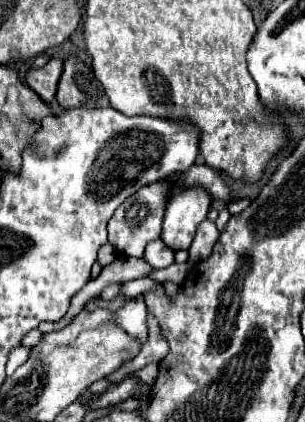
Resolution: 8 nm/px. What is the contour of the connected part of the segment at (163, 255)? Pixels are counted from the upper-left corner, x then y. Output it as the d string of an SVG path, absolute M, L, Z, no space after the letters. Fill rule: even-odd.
M154 240L148 244L148 248L144 252L144 260L148 260L148 264L152 264L152 268L166 268L174 262L174 250L168 248L162 240Z

